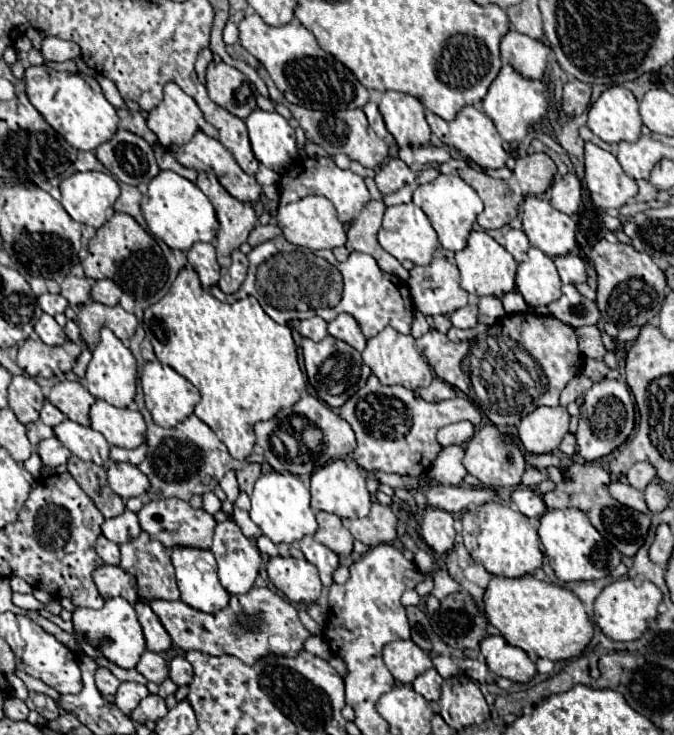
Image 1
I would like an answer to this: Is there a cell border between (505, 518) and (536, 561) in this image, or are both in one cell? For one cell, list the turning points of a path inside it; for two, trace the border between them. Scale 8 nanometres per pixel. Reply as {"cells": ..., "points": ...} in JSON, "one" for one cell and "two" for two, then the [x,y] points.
{"cells":"one","points":[[511,525],[516,547],[527,557]]}

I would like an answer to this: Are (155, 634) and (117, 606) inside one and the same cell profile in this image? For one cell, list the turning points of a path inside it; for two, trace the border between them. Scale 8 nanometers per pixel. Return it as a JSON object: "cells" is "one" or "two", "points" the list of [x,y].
{"cells":"two","points":[[134,606],[138,615],[139,623],[141,624],[146,639],[146,650]]}

